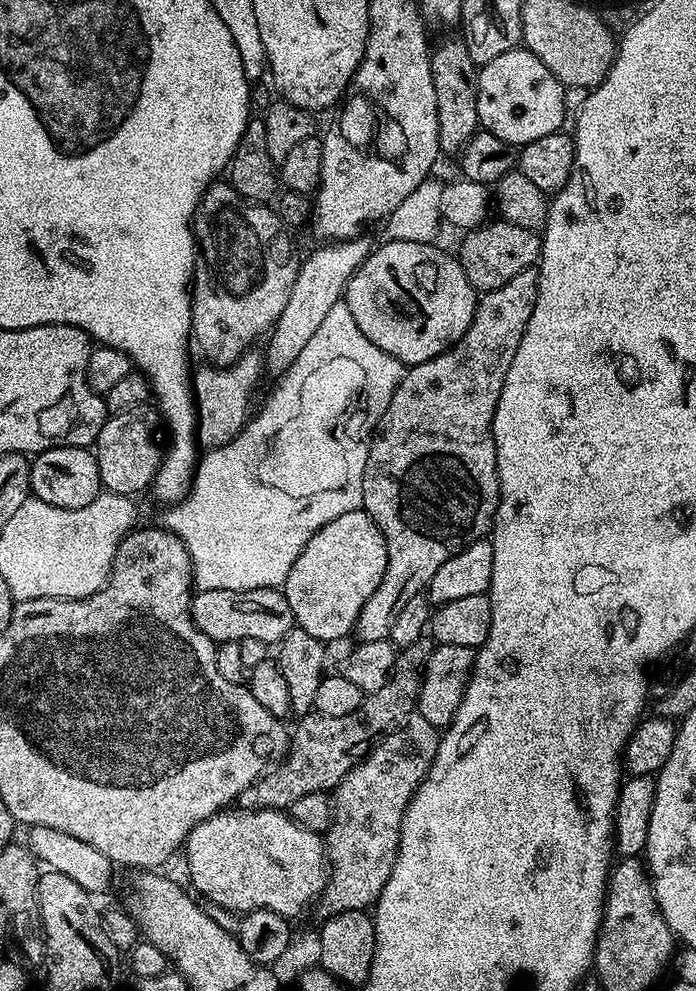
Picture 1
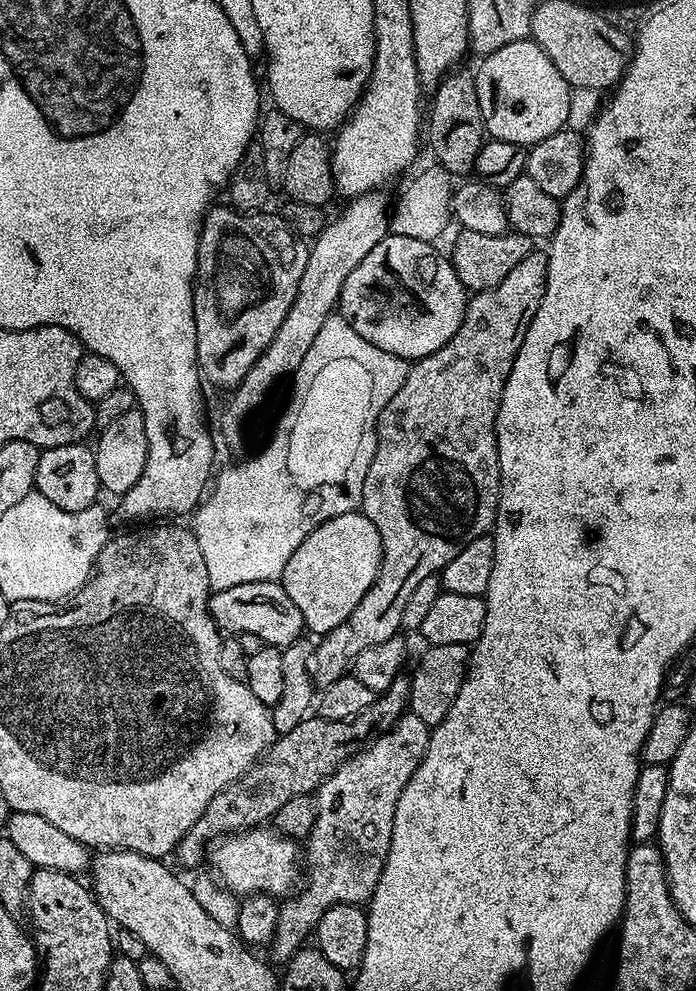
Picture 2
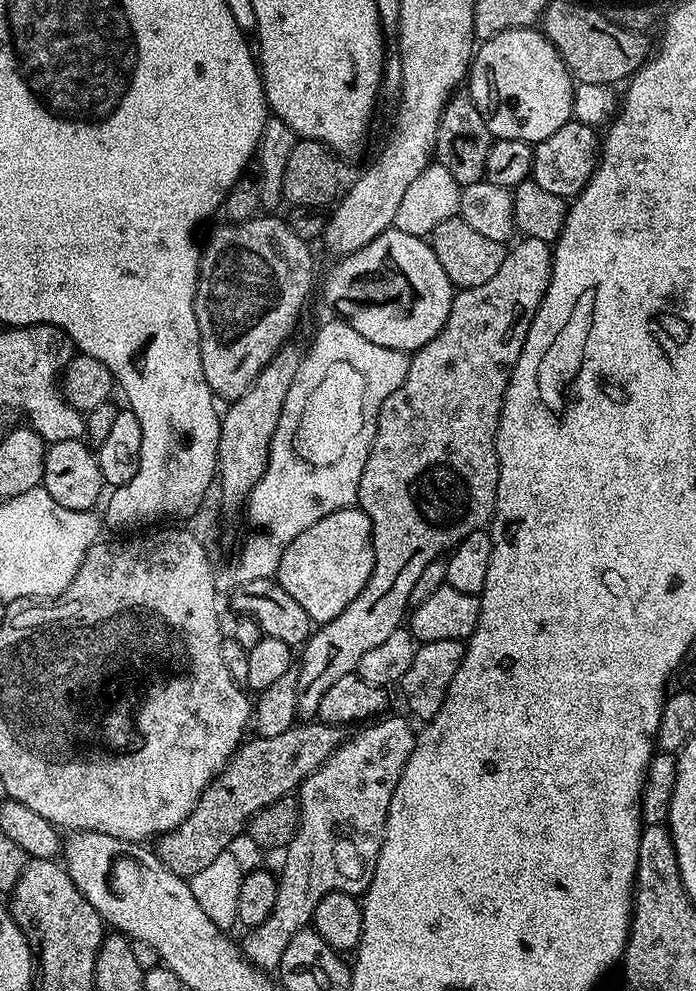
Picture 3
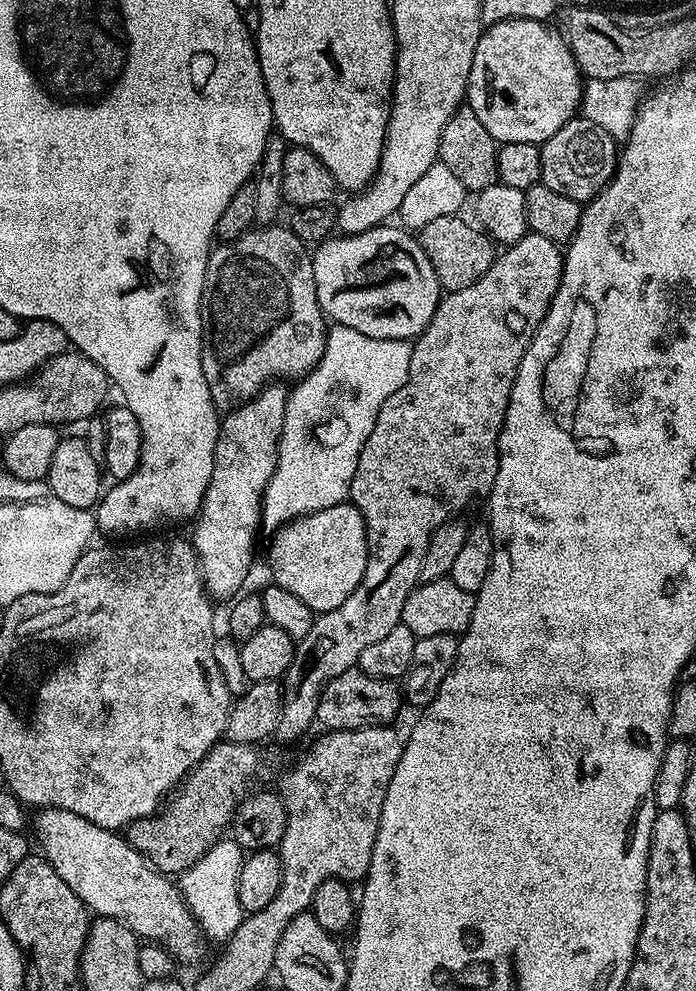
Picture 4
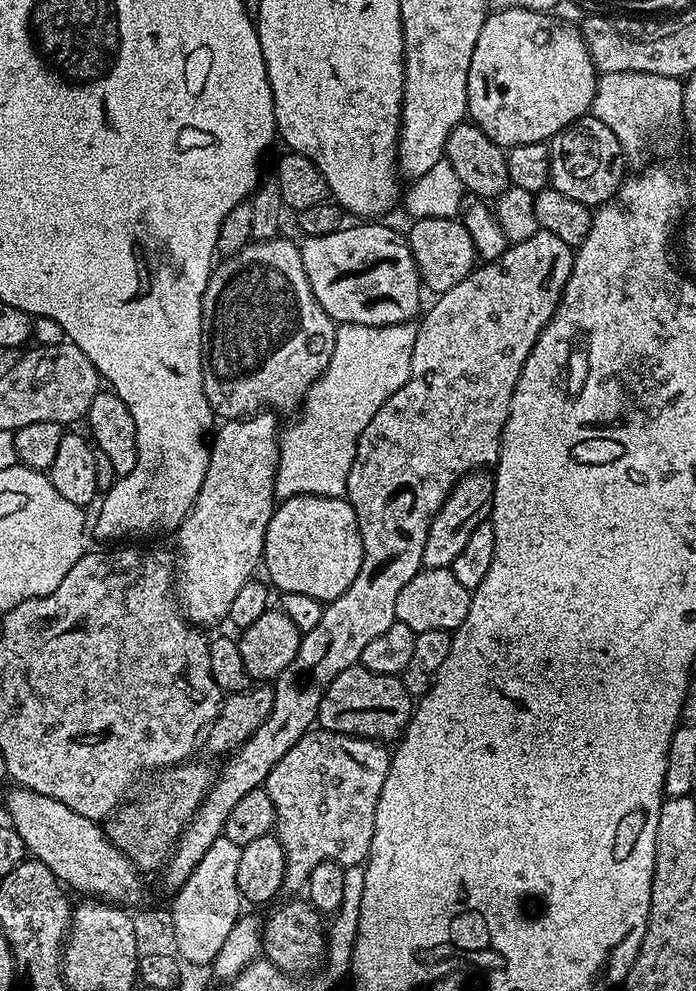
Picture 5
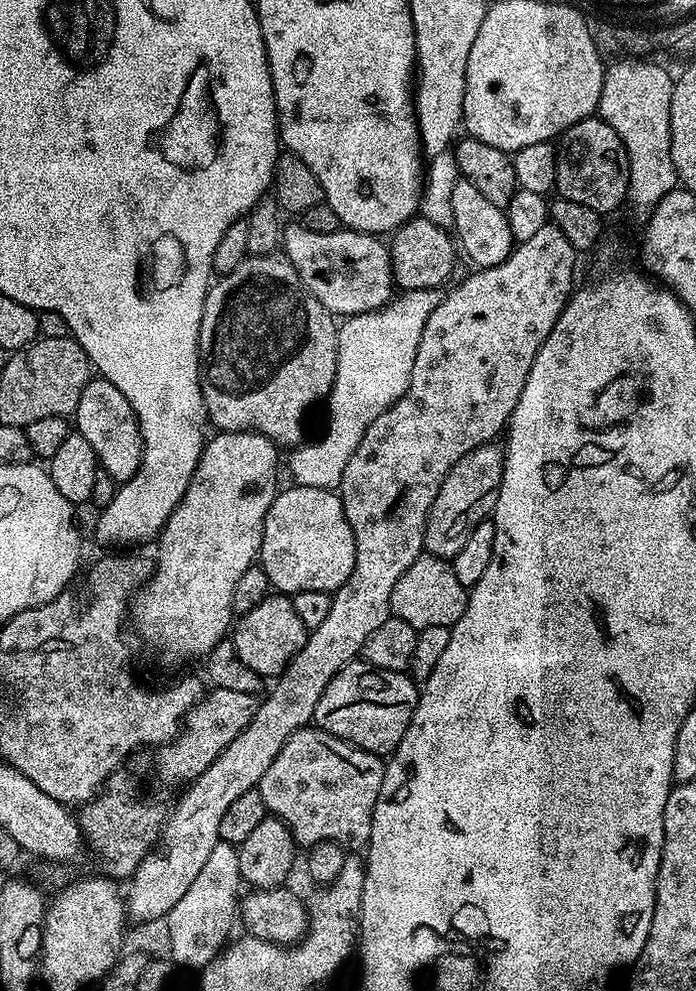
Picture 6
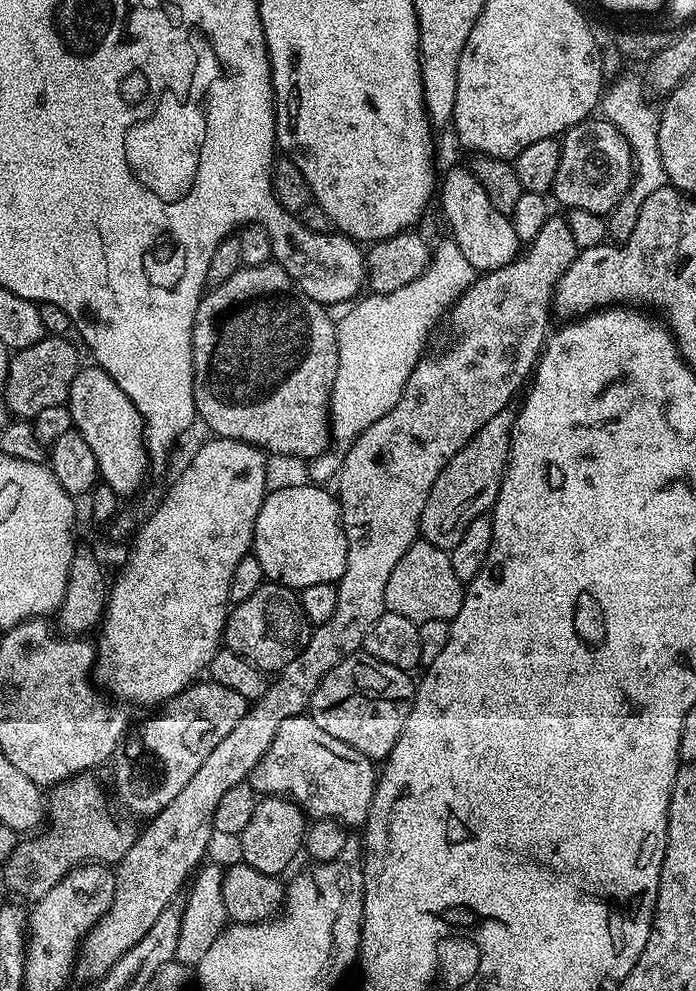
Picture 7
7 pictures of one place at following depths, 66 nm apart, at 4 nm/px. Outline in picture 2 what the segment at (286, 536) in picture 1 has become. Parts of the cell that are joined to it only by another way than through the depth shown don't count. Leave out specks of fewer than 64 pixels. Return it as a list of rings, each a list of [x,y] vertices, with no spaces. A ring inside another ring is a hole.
[[[333,314],[326,322],[322,322],[322,330],[314,334],[314,346],[306,350],[306,358],[302,358],[302,366],[298,366],[295,376],[291,377],[292,393],[288,396],[288,405],[284,408],[284,413],[280,416],[280,421],[276,424],[276,429],[272,432],[272,437],[268,440],[268,445],[261,450],[257,456],[249,458],[245,464],[232,464],[229,468],[224,468],[215,473],[214,488],[216,493],[209,495],[197,507],[191,517],[190,531],[196,536],[198,546],[202,546],[202,558],[206,561],[208,571],[208,582],[213,589],[229,588],[230,586],[242,586],[242,582],[262,582],[263,580],[279,581],[286,570],[286,562],[290,562],[290,554],[302,546],[302,542],[312,531],[322,522],[334,518],[338,514],[346,514],[359,509],[362,502],[362,482],[366,482],[366,470],[370,470],[370,462],[374,458],[376,449],[376,417],[382,414],[386,402],[402,390],[402,382],[406,382],[406,374],[410,367],[409,361],[398,358],[394,354],[386,354],[386,350],[378,350],[354,326],[343,316]]]

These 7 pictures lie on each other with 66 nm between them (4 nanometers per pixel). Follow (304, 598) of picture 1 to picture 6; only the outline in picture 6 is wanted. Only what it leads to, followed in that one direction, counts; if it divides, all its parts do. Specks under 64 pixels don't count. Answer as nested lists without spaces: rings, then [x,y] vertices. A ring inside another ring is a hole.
[[[293,483],[292,488],[277,491],[274,502],[266,514],[262,530],[262,546],[258,557],[269,585],[277,593],[295,594],[302,590],[318,590],[335,594],[350,578],[356,561],[356,543],[350,522],[346,522],[344,507],[339,495],[333,489],[318,486],[302,486]]]

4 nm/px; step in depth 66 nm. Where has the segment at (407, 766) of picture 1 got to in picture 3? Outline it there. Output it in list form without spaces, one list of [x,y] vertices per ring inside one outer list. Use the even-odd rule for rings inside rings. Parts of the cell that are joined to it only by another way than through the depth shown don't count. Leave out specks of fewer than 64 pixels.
[[[385,715],[383,718],[361,727],[364,729],[362,729],[353,740],[352,737],[345,739],[340,748],[334,750],[334,754],[330,754],[330,758],[326,758],[326,762],[322,767],[318,770],[314,770],[314,774],[310,774],[300,783],[298,789],[300,821],[298,822],[298,830],[294,834],[294,838],[282,852],[282,856],[284,856],[284,869],[278,872],[278,898],[274,901],[274,910],[266,918],[266,922],[262,922],[257,928],[251,929],[251,931],[247,933],[248,937],[242,940],[244,959],[255,964],[256,967],[262,969],[263,972],[272,974],[279,969],[280,963],[282,962],[282,954],[285,953],[286,946],[290,946],[290,938],[294,938],[294,934],[298,934],[304,928],[311,925],[314,909],[318,907],[318,902],[322,902],[322,898],[326,898],[326,894],[330,894],[331,892],[344,892],[347,896],[360,898],[367,892],[370,882],[374,878],[374,866],[378,866],[378,854],[380,853],[380,844],[384,840],[384,827],[386,826],[386,814],[390,806],[390,798],[394,798],[394,786],[398,786],[398,778],[402,778],[402,770],[406,766],[406,762],[414,750],[417,737],[414,728],[412,732],[411,726],[408,725],[402,717],[387,716],[388,715]]]

